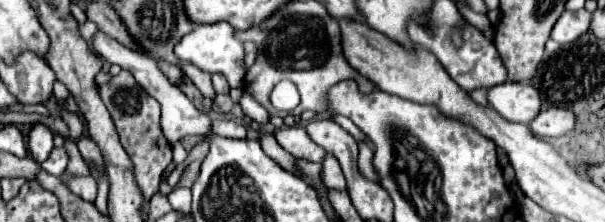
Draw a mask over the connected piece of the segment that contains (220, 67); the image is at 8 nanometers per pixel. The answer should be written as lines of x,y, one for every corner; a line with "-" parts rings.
226,22
218,24
208,24
208,26
196,26
180,44
176,44
176,58
190,62
198,66
204,72
222,72
228,78
230,88
242,88
242,78
246,74
242,60
244,60
244,44
234,38
234,28

